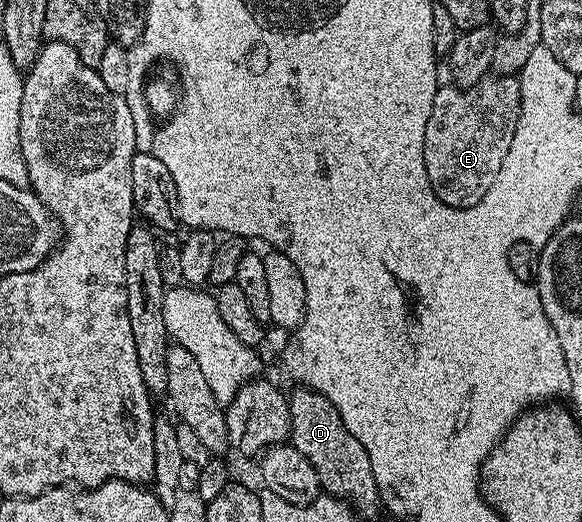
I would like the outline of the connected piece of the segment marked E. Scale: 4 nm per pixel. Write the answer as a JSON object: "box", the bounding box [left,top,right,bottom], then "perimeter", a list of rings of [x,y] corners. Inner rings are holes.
{"box":[423,73,521,210],"perimeter":[[[494,73],[492,76],[486,76],[483,81],[474,86],[438,85],[437,91],[435,92],[435,104],[431,104],[431,116],[427,119],[427,132],[423,132],[423,164],[427,168],[427,180],[431,184],[431,188],[435,192],[435,196],[439,200],[443,200],[443,204],[447,204],[451,208],[463,208],[466,210],[468,206],[479,204],[479,200],[483,200],[483,196],[487,196],[491,184],[495,184],[495,180],[499,176],[499,168],[511,148],[511,140],[515,140],[515,128],[519,124],[520,111],[521,79],[512,74]]]}

